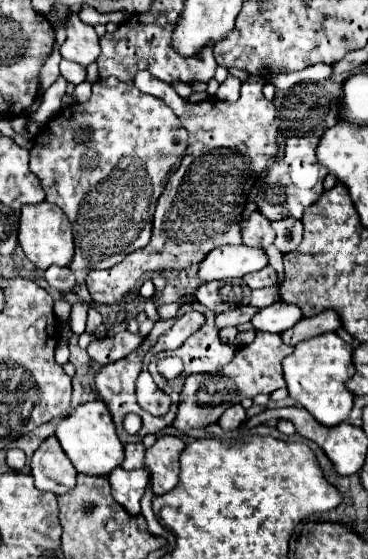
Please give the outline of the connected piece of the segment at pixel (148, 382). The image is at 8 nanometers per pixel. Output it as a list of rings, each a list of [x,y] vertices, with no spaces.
[[[149,352],[143,359],[140,377],[136,381],[136,397],[138,397],[138,403],[144,411],[148,411],[152,415],[164,415],[170,409],[170,397],[166,393],[162,393],[150,377],[148,365],[152,355]]]

